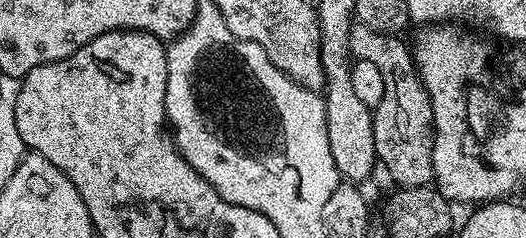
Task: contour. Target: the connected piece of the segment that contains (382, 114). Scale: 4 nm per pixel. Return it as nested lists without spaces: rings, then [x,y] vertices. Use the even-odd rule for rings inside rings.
[[[355,22],[350,28],[350,53],[354,59],[372,61],[380,74],[384,76],[384,101],[373,108],[374,117],[374,153],[379,164],[386,166],[386,171],[395,179],[399,188],[427,186],[433,180],[432,149],[434,148],[434,118],[428,93],[418,76],[418,68],[414,65],[414,57],[409,46],[401,43],[394,33],[373,31],[371,27]]]

